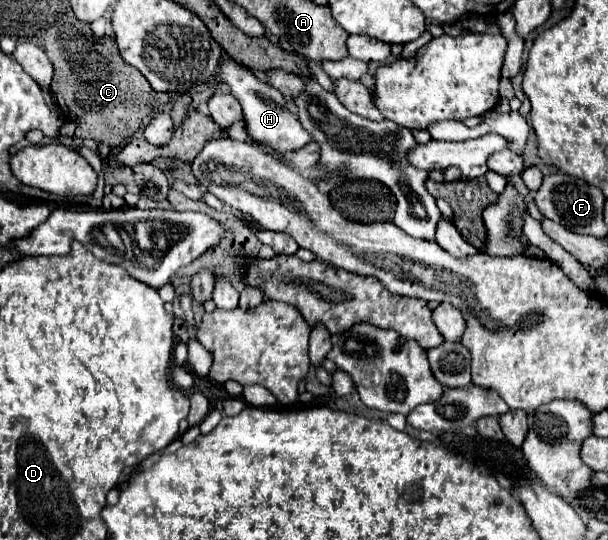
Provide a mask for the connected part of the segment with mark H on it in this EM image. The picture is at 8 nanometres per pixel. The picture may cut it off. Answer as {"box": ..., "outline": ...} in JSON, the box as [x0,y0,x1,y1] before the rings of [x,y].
{"box":[219,56,311,152],"outline":[[[227,56],[223,58],[223,66],[219,70],[219,82],[229,84],[231,94],[241,102],[243,116],[245,116],[247,130],[249,130],[251,138],[255,138],[259,142],[265,142],[265,144],[271,144],[279,152],[301,148],[301,146],[311,142],[311,136],[303,130],[303,126],[299,124],[295,112],[291,110],[291,106],[287,106],[281,92],[277,92],[269,84],[261,82],[251,72],[245,72],[243,66],[239,62],[235,62],[233,58],[227,58]]]}

